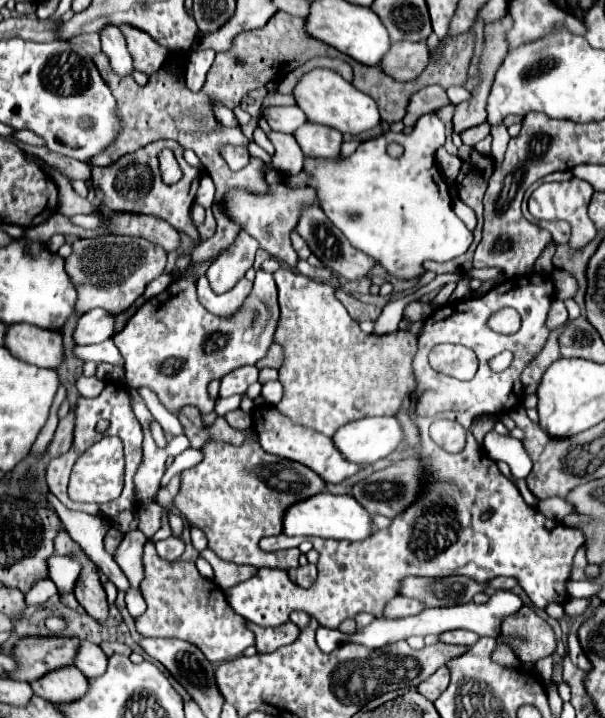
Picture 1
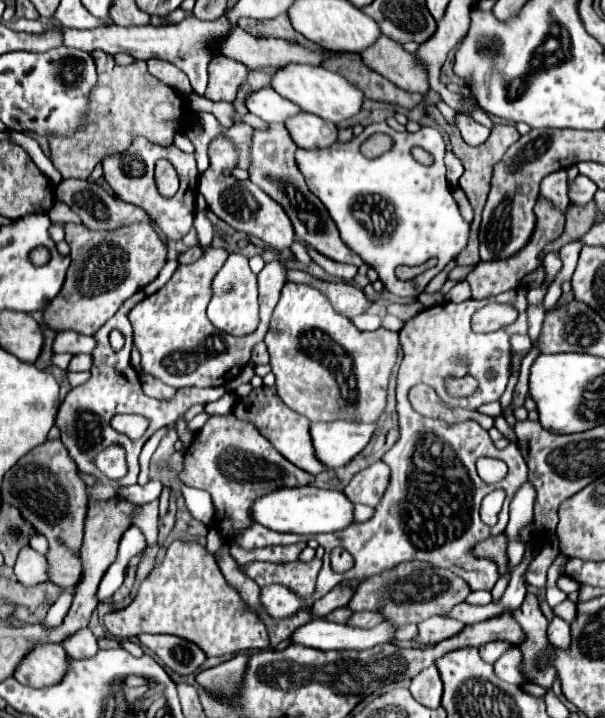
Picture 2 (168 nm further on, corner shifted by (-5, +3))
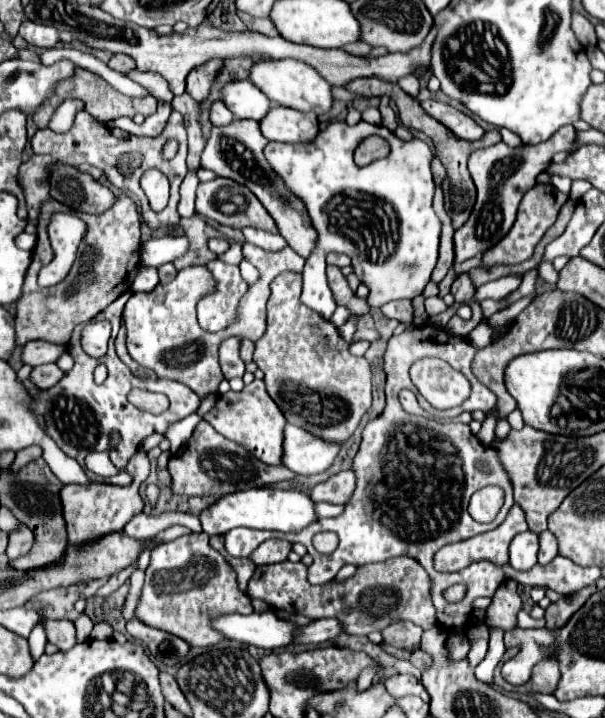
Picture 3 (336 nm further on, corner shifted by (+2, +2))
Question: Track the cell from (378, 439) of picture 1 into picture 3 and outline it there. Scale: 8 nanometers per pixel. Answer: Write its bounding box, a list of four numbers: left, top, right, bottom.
[283,424,339,474]

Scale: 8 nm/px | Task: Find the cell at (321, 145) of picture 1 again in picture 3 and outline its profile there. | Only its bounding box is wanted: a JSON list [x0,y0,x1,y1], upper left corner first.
[259,106,319,142]

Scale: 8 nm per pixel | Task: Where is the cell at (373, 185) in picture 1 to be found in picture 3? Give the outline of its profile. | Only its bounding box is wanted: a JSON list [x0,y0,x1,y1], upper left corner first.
[263,120,441,318]

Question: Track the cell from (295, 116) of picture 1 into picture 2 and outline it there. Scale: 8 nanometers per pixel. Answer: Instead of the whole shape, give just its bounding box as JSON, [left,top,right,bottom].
[246,87,300,123]

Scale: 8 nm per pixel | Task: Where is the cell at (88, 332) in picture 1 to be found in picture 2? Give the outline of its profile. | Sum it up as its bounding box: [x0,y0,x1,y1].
[54,331,94,353]

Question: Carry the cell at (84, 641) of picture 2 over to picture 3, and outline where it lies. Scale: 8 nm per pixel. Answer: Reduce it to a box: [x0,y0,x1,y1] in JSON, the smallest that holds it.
[41,618,77,650]

